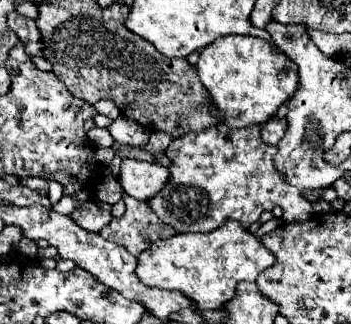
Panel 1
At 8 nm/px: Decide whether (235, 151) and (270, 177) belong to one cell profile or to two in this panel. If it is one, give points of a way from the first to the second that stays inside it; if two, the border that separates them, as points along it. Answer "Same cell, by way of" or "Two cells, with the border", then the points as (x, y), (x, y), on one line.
Same cell, by way of (252, 163)

